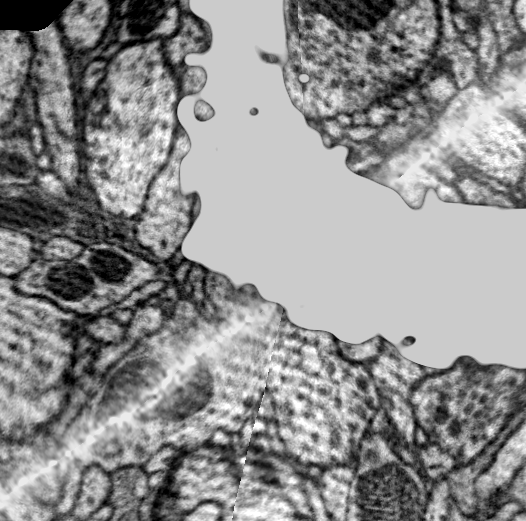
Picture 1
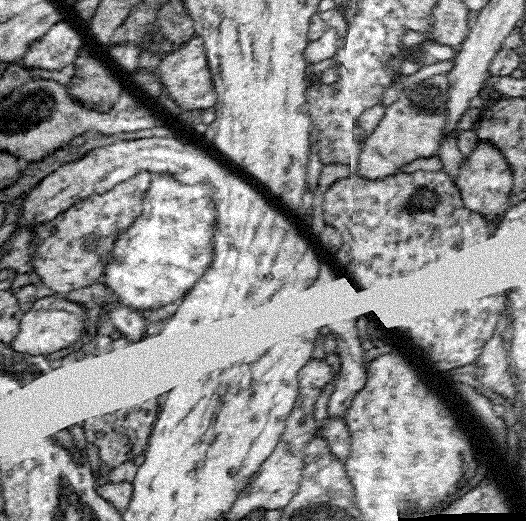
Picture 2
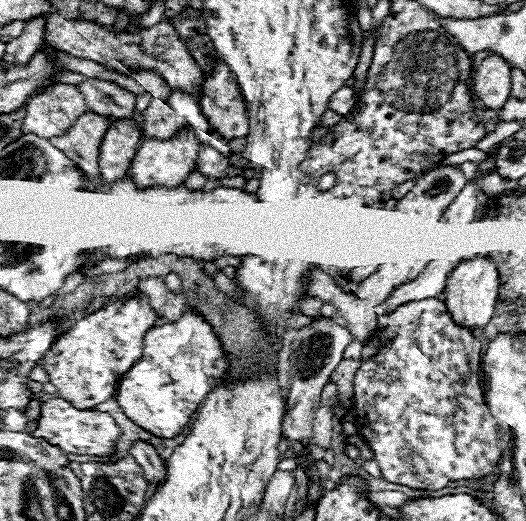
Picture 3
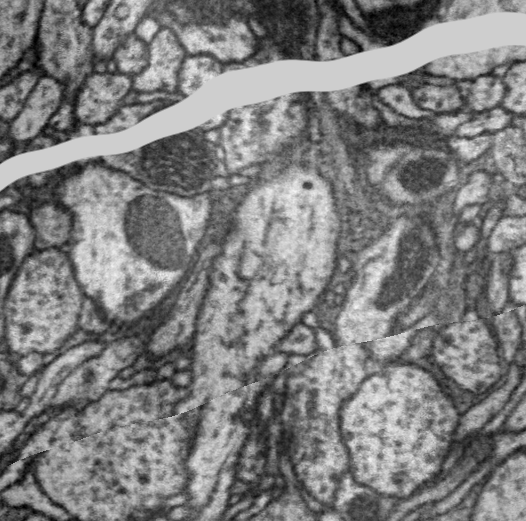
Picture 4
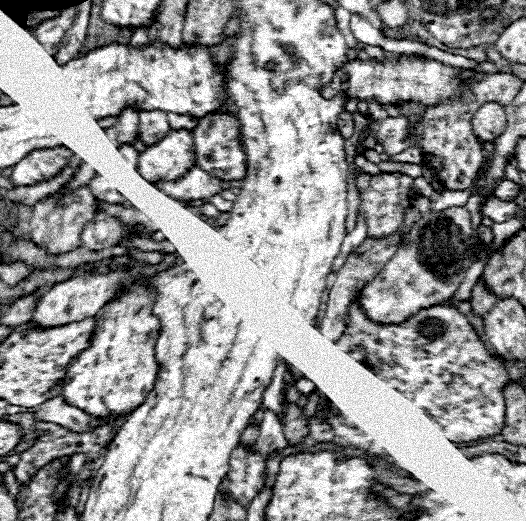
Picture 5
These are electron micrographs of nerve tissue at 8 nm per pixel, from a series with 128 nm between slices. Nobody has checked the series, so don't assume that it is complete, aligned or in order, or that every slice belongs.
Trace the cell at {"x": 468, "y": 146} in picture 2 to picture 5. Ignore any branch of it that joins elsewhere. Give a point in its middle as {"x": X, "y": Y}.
{"x": 482, "y": 301}

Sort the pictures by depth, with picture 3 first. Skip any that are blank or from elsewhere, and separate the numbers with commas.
3, 2, 5, 4, 1

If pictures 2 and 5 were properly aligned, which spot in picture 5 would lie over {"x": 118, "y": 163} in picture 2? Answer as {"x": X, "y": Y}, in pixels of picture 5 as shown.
{"x": 83, "y": 297}

